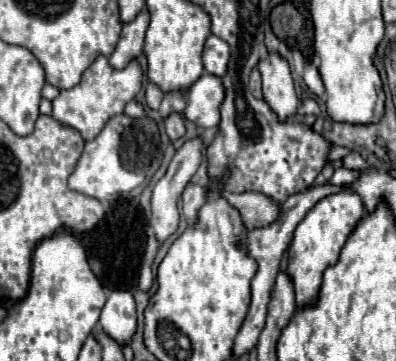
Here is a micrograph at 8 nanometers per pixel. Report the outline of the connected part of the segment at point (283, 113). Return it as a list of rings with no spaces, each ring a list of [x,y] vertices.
[[[268,53],[266,59],[260,59],[258,71],[262,75],[264,101],[272,107],[278,119],[286,121],[290,115],[296,113],[298,107],[298,97],[290,79],[288,61],[278,53]]]

